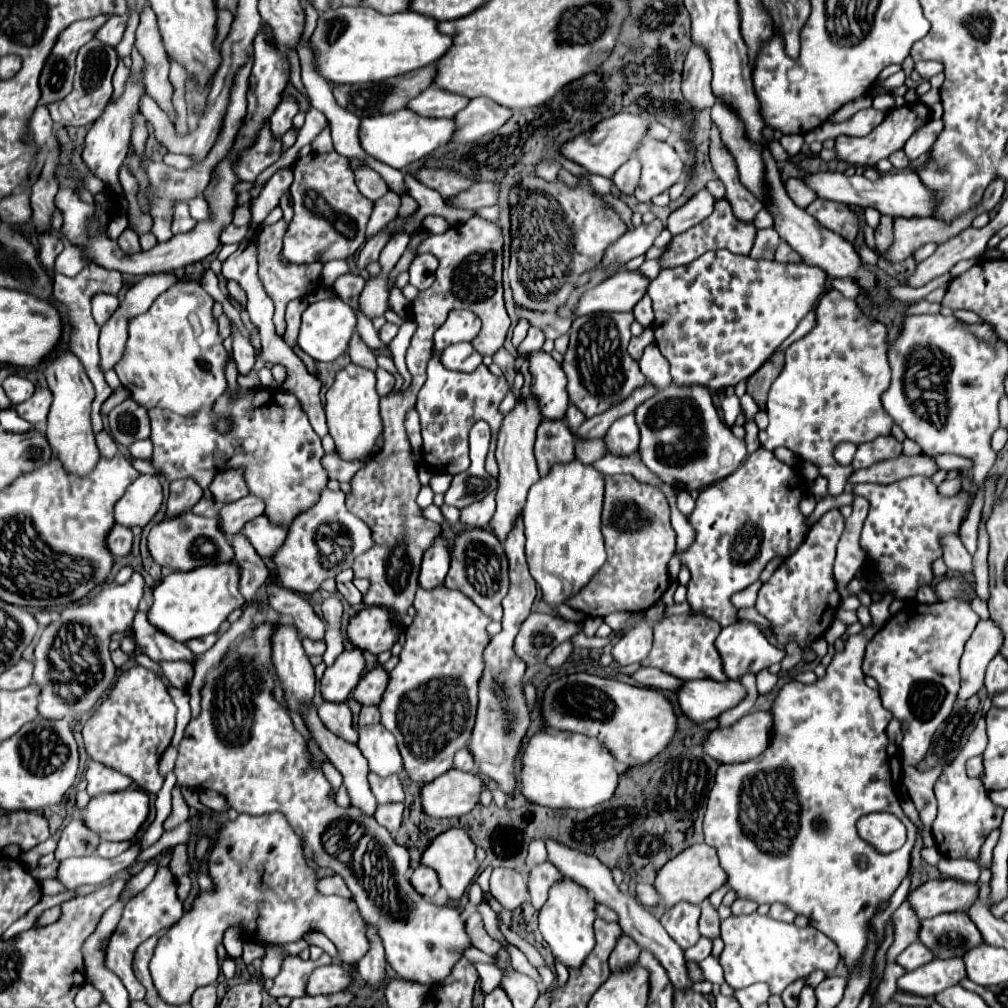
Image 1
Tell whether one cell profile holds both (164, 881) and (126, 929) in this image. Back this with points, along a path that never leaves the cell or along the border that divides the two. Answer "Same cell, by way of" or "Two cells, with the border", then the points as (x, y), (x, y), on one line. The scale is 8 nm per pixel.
Same cell, by way of (150, 912)

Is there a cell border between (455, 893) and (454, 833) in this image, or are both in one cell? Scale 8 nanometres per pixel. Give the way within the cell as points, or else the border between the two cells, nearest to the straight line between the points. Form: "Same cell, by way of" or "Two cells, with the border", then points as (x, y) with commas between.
Same cell, by way of (451, 863)

